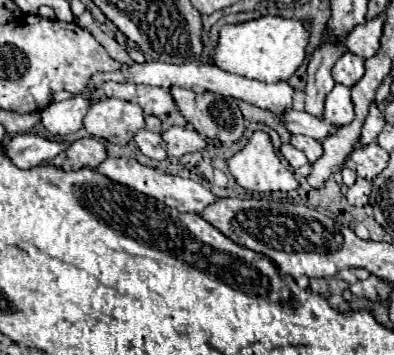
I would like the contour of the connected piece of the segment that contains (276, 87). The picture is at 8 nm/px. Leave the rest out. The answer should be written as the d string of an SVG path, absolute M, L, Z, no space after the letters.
M150 61L150 63L134 63L124 71L112 71L112 73L98 73L92 77L92 87L100 85L102 81L132 81L132 83L144 83L144 85L158 85L158 87L184 87L184 89L192 89L194 93L216 93L216 95L224 95L224 97L232 97L232 99L240 99L246 101L250 105L256 105L260 109L272 111L272 113L282 113L282 111L290 111L292 109L292 97L294 97L294 89L286 83L260 83L260 81L250 81L244 79L240 75L232 75L226 73L214 65L204 65L204 63L184 63L184 65L172 65L172 63L162 63L162 61Z

